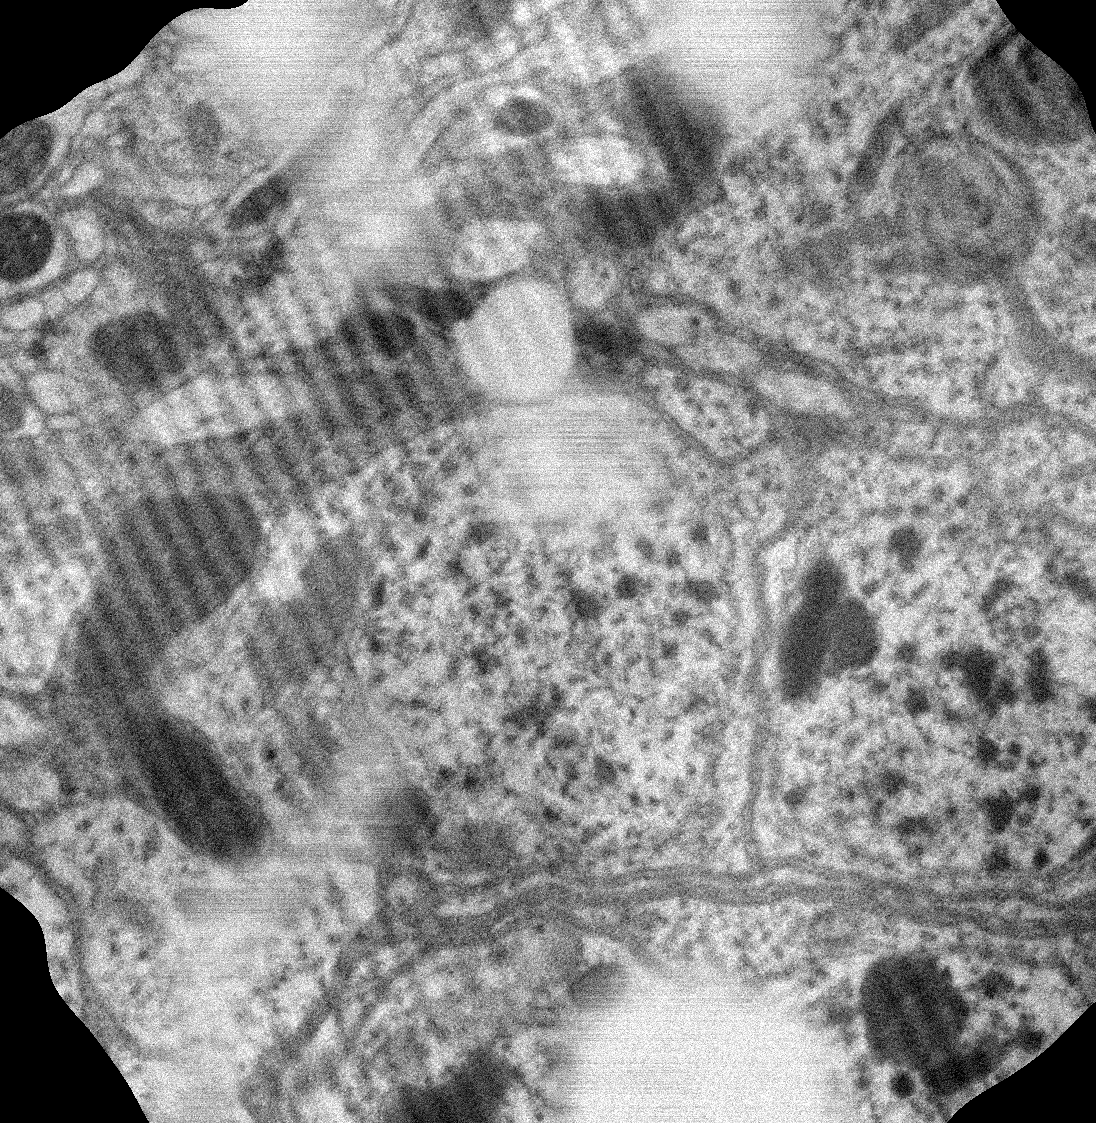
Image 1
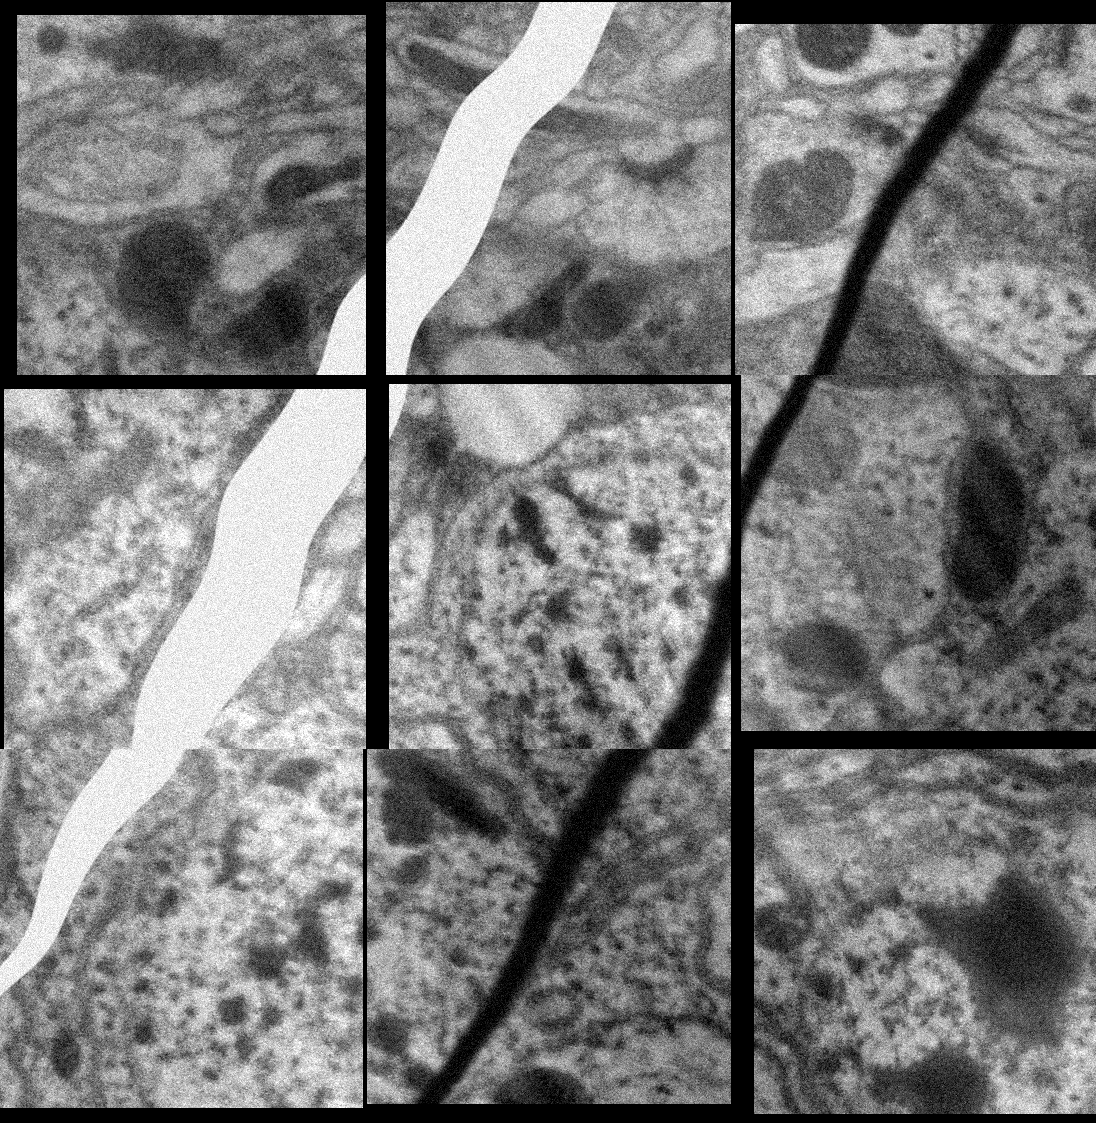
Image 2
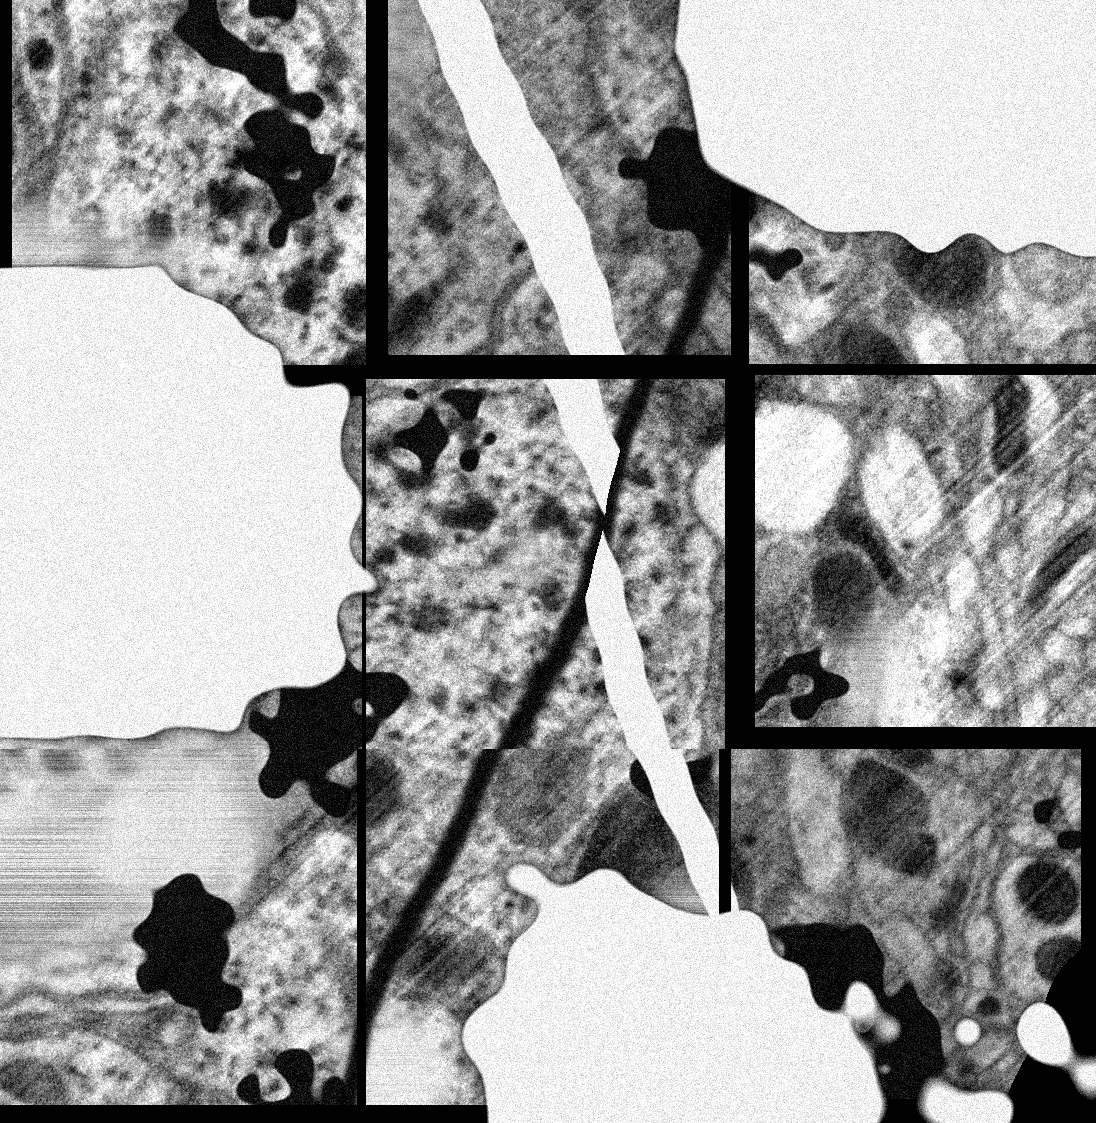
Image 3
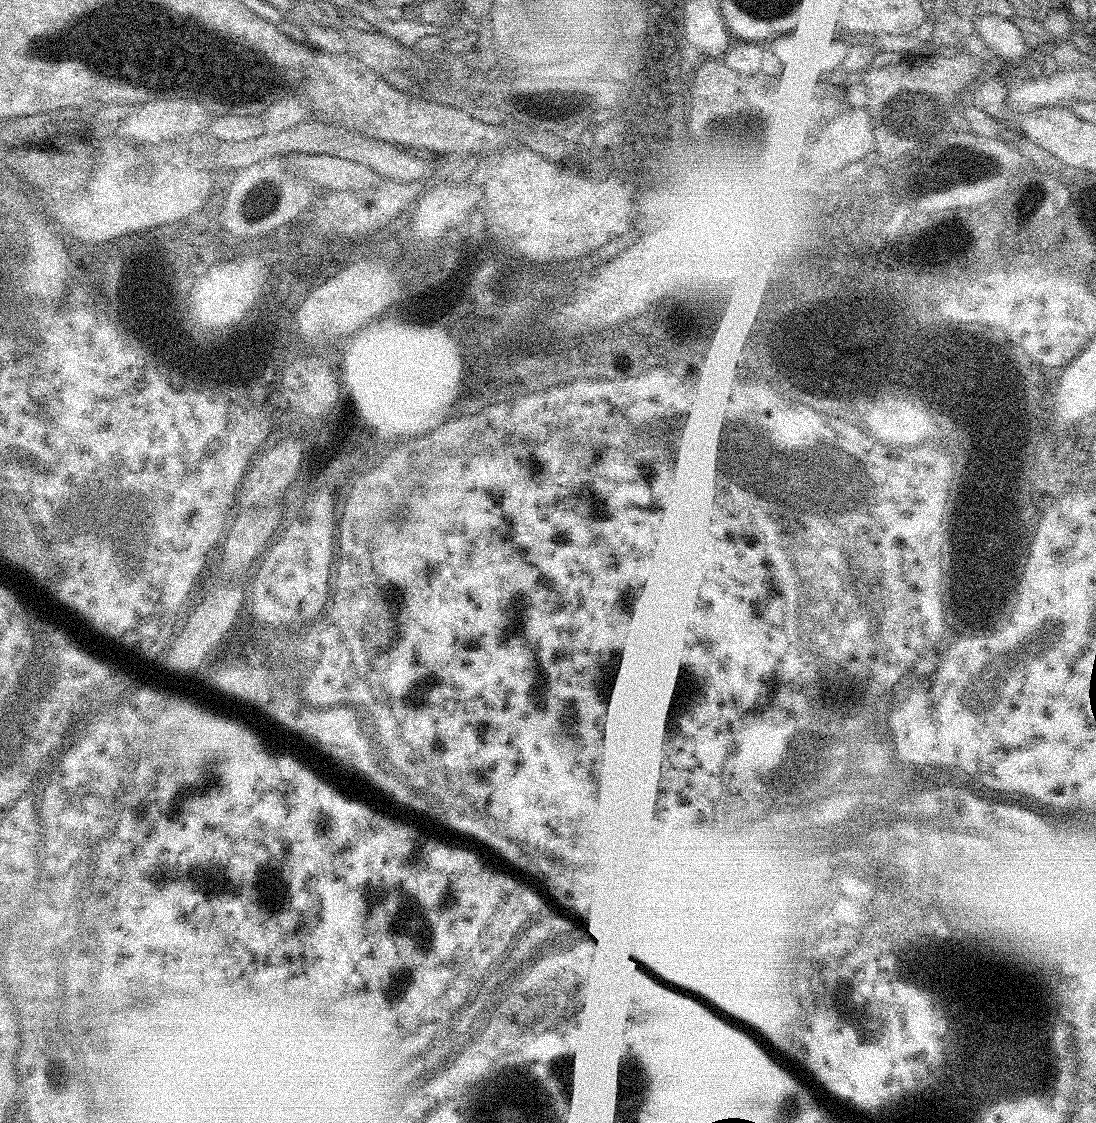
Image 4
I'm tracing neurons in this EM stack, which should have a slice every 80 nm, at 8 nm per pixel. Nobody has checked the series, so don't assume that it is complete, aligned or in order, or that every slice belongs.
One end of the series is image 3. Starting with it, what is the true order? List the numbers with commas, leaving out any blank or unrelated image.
3, 2, 1, 4

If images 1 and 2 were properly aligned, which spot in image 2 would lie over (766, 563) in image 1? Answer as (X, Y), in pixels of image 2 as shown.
(456, 735)

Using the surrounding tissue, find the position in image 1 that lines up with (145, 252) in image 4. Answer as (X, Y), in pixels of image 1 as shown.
(655, 82)

